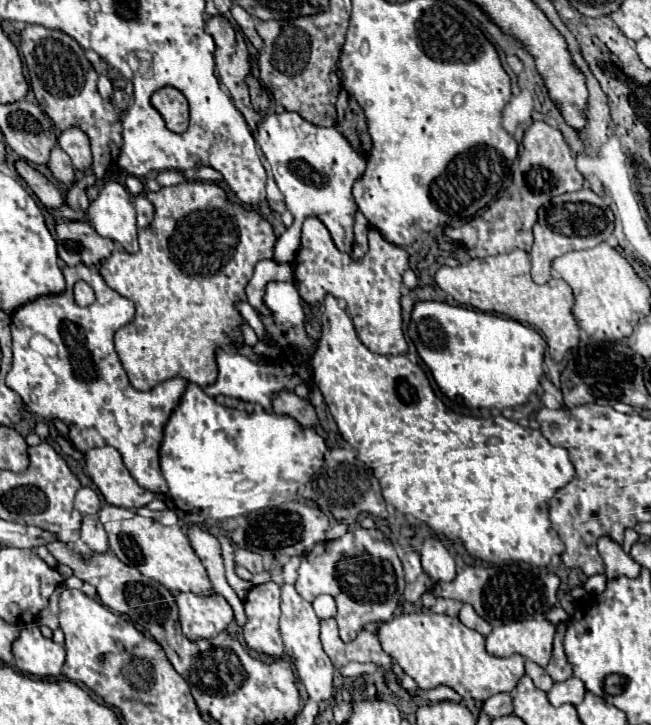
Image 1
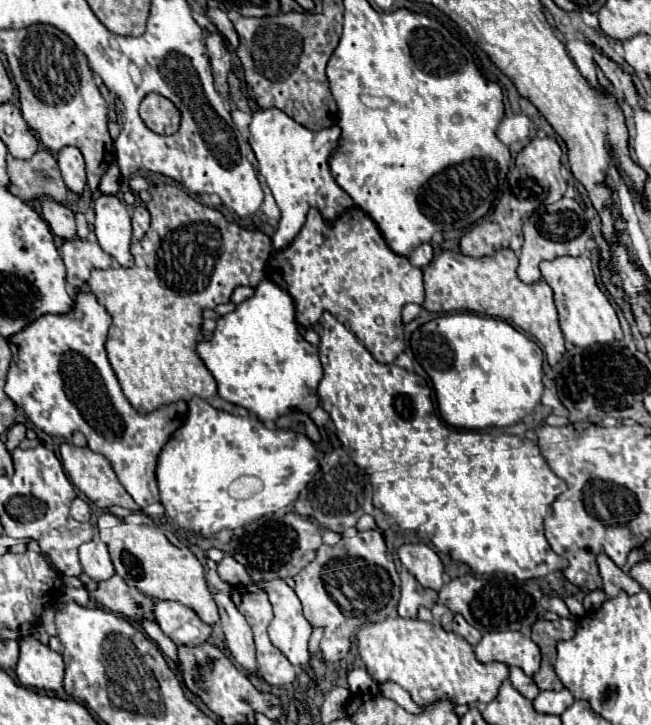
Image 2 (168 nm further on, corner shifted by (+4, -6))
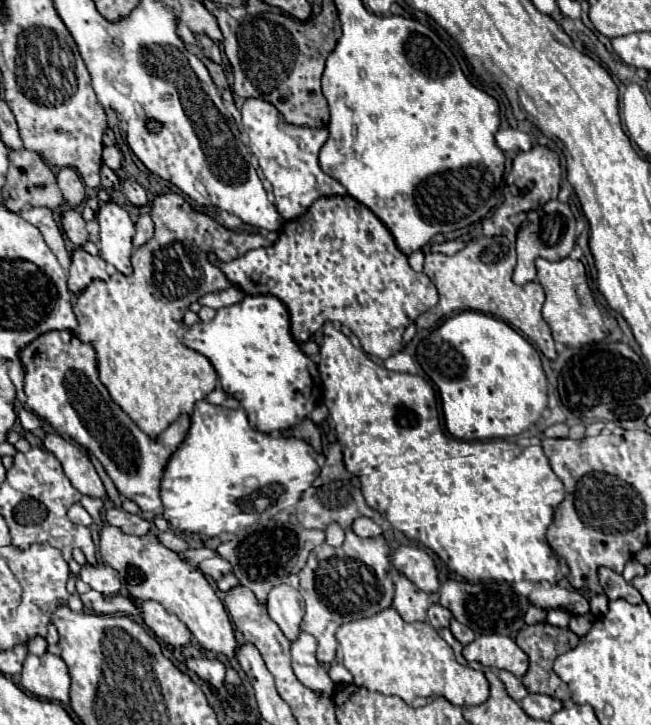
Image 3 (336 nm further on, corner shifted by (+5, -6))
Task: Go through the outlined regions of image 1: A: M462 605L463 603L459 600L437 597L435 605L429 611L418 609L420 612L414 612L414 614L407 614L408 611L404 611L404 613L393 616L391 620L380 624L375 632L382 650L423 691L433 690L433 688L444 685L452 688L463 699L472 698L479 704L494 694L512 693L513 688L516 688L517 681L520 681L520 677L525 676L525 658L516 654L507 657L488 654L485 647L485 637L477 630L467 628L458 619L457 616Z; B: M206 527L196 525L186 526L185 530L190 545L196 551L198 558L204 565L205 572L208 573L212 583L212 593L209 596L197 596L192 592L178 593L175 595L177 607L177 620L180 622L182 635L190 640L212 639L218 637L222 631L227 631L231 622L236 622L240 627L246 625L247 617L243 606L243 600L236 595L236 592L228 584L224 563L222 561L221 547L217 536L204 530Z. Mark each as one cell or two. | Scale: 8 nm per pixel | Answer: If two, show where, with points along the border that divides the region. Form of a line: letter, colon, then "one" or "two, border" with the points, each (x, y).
A: two, border (429, 610), (443, 613), (456, 617)
B: two, border (213, 592), (220, 595), (231, 608), (233, 621)

